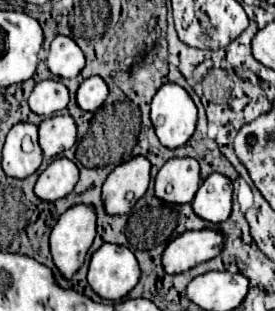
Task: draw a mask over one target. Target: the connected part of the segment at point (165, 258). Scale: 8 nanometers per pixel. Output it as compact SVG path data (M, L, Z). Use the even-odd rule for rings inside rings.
M212 229L184 231L172 239L162 253L162 267L168 275L190 271L192 267L214 259L222 249L224 237Z

